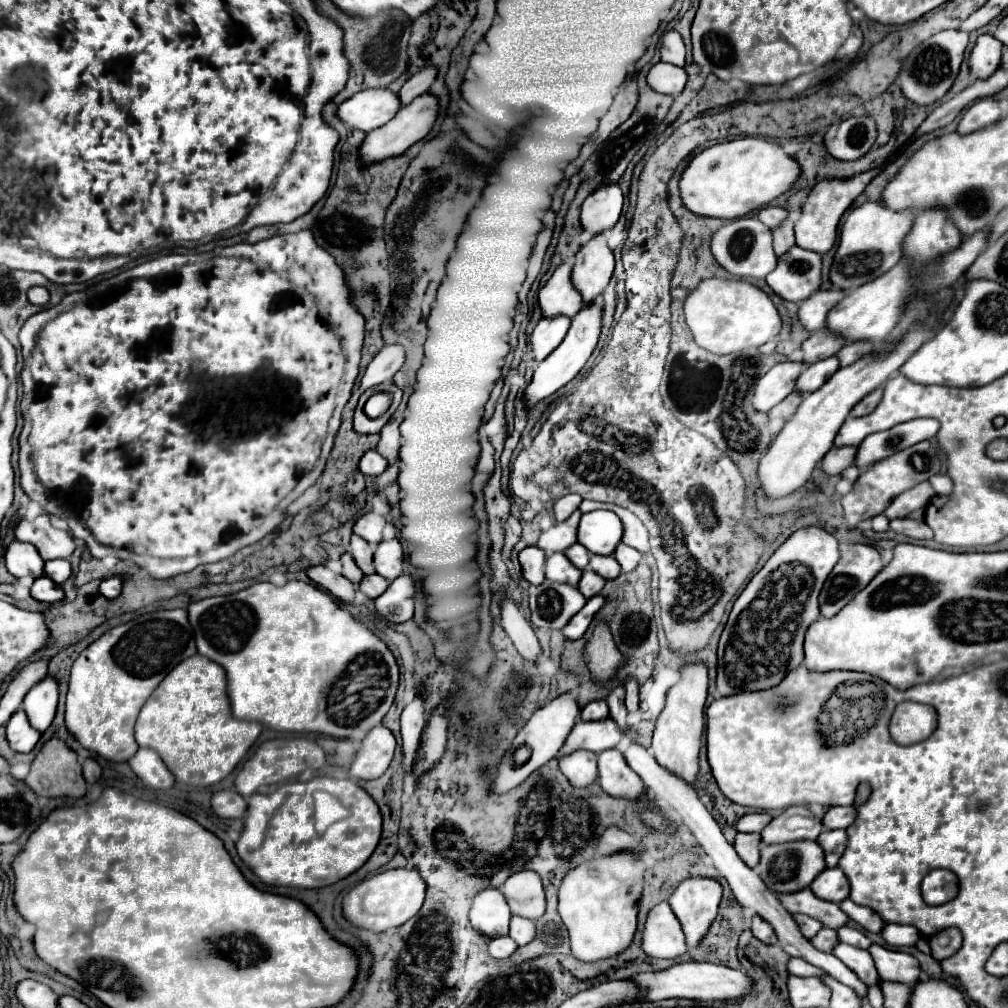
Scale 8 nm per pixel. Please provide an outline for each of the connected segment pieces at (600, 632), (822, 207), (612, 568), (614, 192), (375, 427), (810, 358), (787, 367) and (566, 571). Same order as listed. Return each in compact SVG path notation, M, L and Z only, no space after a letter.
M600 623L592 639L586 643L584 659L592 675L596 675L596 679L610 679L616 673L616 667L624 663L624 655L616 651L616 645L612 643L612 635L606 623Z
M876 169L852 175L848 179L834 179L834 177L830 177L830 179L818 181L812 187L806 203L802 205L802 217L796 221L796 227L794 227L796 229L796 245L804 247L808 251L814 251L814 253L830 251L834 241L836 241L836 227L838 227L838 221L840 221L842 213L864 191L864 187L870 183L870 179L874 175L876 175Z
M592 555L590 563L588 563L588 569L596 571L598 575L602 575L604 579L616 579L620 575L620 565L616 563L616 559L610 555L610 557L604 557L604 555Z
M616 185L614 189L600 189L594 191L584 203L580 213L580 225L590 235L600 235L606 229L614 227L620 213L622 213L622 191Z
M374 387L374 389L368 389L368 391L362 393L362 397L360 397L358 405L356 405L356 411L354 411L354 419L352 419L352 427L354 427L356 433L362 433L362 435L380 433L380 429L390 421L392 413L396 411L396 407L398 407L398 403L400 403L398 399L396 399L396 403L392 403L392 407L390 407L382 417L378 417L378 419L368 419L368 417L364 415L364 403L366 403L376 391L386 391L386 389L390 389L390 387Z
M824 329L816 331L812 337L808 337L804 343L802 343L802 361L806 365L812 365L816 361L822 361L822 359L828 359L830 355L836 355L838 349L840 349L840 343L836 343L836 339L828 339L828 335L824 335Z
M792 361L778 363L776 367L772 367L764 377L758 379L754 387L752 407L760 413L768 413L774 405L784 401L786 395L794 391L796 379L804 367L806 367L804 363L792 363Z
M552 553L546 559L546 577L552 581L578 585L582 571L570 563L570 559L564 553Z

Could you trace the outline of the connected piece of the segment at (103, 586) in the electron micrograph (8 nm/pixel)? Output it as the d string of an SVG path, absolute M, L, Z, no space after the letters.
M114 575L114 577L108 577L100 583L100 593L108 599L114 599L120 595L120 589L122 589L122 575Z

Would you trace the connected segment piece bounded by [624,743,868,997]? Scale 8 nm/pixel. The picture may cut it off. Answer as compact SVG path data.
M630 743L630 745L628 745L628 749L624 751L624 759L626 759L626 763L642 777L642 781L654 791L654 795L660 797L660 799L664 799L664 801L678 813L680 821L682 821L682 823L692 831L692 835L698 839L702 851L712 857L714 867L718 869L718 873L720 873L722 877L726 877L726 881L728 881L728 885L730 885L736 901L738 901L742 907L752 909L752 911L756 911L760 917L768 919L768 923L772 923L772 927L774 927L774 931L776 931L776 935L778 935L778 945L780 945L790 957L802 957L802 959L806 959L808 963L820 967L822 971L828 971L830 977L834 977L834 979L838 979L840 983L852 987L858 997L866 997L868 987L858 979L856 973L852 973L852 971L850 971L844 963L840 963L840 959L836 959L832 953L816 951L816 949L808 943L808 939L804 939L804 935L800 935L798 927L794 925L792 915L790 915L788 911L784 911L784 907L780 907L780 903L776 903L776 895L762 883L762 879L760 879L752 869L748 869L746 863L742 863L742 859L736 855L734 847L732 847L732 845L726 841L726 837L722 835L716 819L706 811L706 807L700 803L700 799L698 799L698 795L696 795L696 791L694 791L692 787L688 787L680 777L670 775L670 771L664 771L664 767L660 767L660 765L656 763L656 759L650 757L650 753L648 753L642 745L638 745L638 743Z

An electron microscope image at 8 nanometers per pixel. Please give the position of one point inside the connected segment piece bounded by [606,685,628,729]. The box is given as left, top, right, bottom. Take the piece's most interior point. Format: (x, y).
(615, 698)

